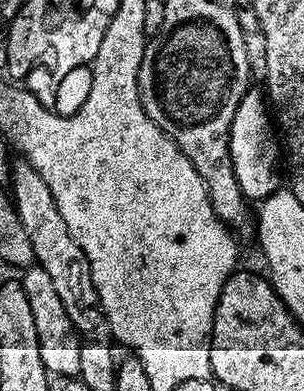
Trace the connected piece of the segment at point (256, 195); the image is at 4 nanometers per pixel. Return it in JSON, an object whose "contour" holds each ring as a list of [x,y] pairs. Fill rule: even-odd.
{"contour":[[[256,87],[249,88],[242,103],[238,105],[230,135],[230,155],[232,156],[234,175],[249,202],[259,203],[281,188],[282,145],[281,142],[280,145],[276,142],[275,132],[277,133],[274,128],[274,117],[270,112],[270,105],[265,94],[261,90],[259,93]]]}

